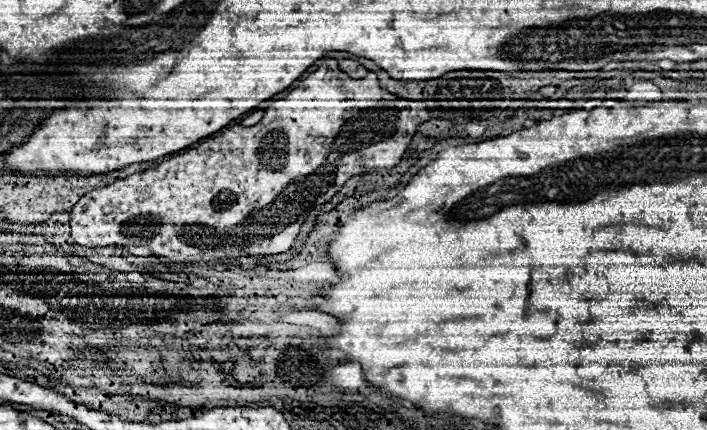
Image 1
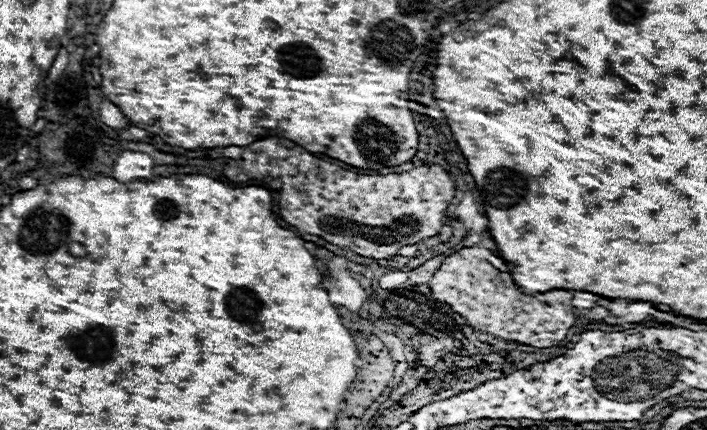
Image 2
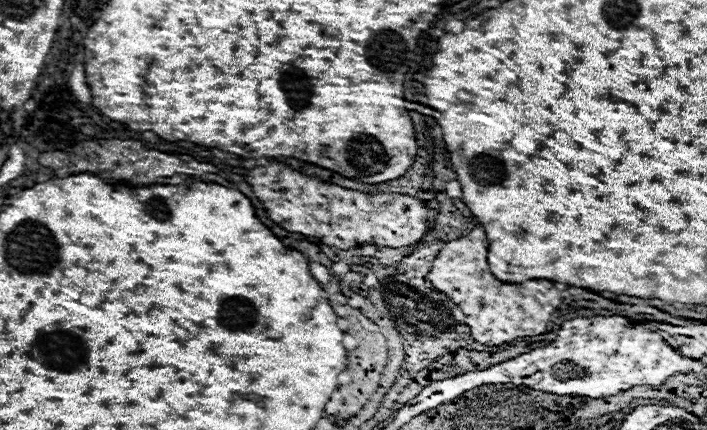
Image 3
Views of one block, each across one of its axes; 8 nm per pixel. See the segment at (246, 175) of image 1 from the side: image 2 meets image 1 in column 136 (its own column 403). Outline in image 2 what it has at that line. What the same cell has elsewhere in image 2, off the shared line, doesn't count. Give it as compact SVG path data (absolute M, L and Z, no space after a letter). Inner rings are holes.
M276 136L258 140L250 146L246 146L238 160L228 160L228 164L224 168L224 176L232 182L258 180L258 182L270 186L272 190L286 192L286 196L290 200L290 216L286 216L284 220L290 226L296 226L298 230L320 236L330 244L350 248L356 254L374 258L374 260L392 258L398 254L398 250L402 246L418 244L424 238L436 236L440 232L440 228L444 226L446 208L448 208L448 204L452 204L452 200L456 196L454 182L450 180L448 172L438 164L436 166L422 164L404 174L364 176L364 174L356 174L356 172L340 168L336 164L330 164L326 160L320 160L314 154L306 152L302 146L298 146L286 138L276 138Z

